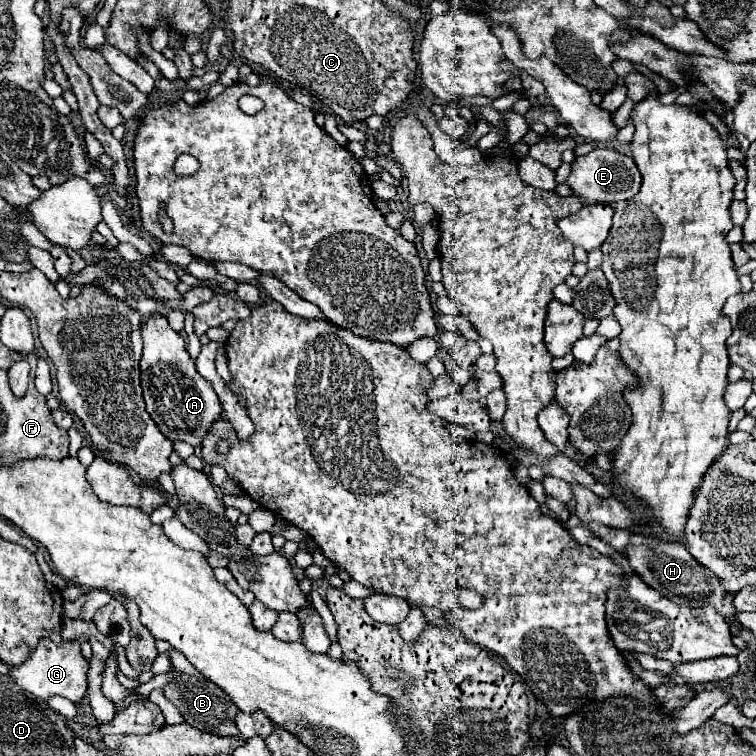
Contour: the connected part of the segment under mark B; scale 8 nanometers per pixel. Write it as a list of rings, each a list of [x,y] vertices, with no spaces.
[[[180,673],[176,681],[172,681],[170,685],[164,685],[162,687],[166,699],[178,707],[178,711],[182,713],[184,721],[188,725],[192,725],[194,729],[200,729],[200,731],[210,731],[210,733],[216,733],[216,735],[240,735],[238,733],[238,727],[236,727],[236,713],[238,713],[238,707],[232,705],[230,697],[218,687],[214,685],[212,681],[208,679],[198,679],[194,675],[184,675]]]

